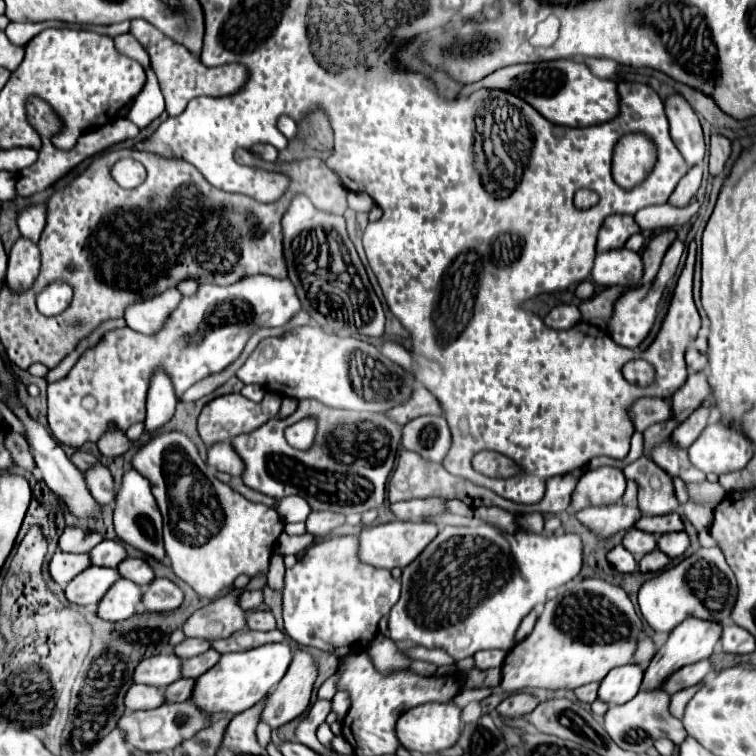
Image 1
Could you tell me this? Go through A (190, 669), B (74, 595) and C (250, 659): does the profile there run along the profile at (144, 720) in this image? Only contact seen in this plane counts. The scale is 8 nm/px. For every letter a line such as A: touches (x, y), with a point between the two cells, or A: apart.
A: apart
B: apart
C: touches (201, 708)

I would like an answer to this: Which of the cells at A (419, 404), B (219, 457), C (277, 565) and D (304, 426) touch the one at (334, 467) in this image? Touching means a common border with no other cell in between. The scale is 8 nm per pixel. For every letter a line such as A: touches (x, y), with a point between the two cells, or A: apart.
A: touches (392, 419)
B: touches (240, 458)
C: apart
D: touches (297, 422)

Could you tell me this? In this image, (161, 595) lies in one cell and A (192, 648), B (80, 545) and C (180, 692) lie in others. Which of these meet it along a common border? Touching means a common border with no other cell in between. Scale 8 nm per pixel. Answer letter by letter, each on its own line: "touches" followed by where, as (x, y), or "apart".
A: apart
B: apart
C: apart

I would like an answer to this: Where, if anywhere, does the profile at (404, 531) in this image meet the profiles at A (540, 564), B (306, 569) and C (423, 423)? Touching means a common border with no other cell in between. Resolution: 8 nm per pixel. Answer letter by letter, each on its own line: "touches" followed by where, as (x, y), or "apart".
A: touches (423, 550)
B: touches (368, 563)
C: apart

